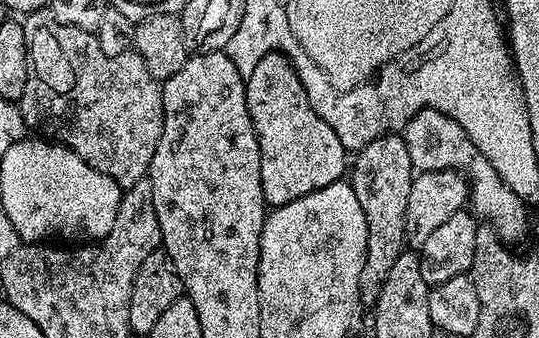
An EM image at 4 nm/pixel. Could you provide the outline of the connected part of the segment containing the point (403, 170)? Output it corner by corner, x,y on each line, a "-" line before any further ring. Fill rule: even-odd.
402,133
382,134
365,144
354,155
349,166
349,181
353,192
357,192
357,201
361,204
361,212
365,212
365,224
369,228
369,240
365,252
365,268
361,268
361,284
359,300
364,307
374,307
377,296
381,292
381,284
385,276
389,276
389,268
393,268
393,260
404,253
407,233
405,232
405,208
409,201
409,188
413,177
413,167
409,160
409,148
405,148

